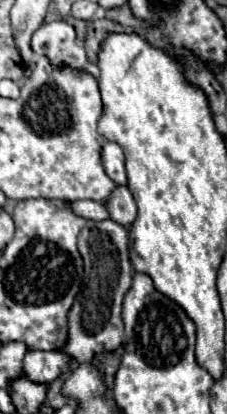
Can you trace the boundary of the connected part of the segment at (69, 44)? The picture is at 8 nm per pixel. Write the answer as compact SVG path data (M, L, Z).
M53 21L41 25L33 35L35 55L47 55L55 65L67 63L75 69L85 69L87 55L77 39L75 29L65 21Z

